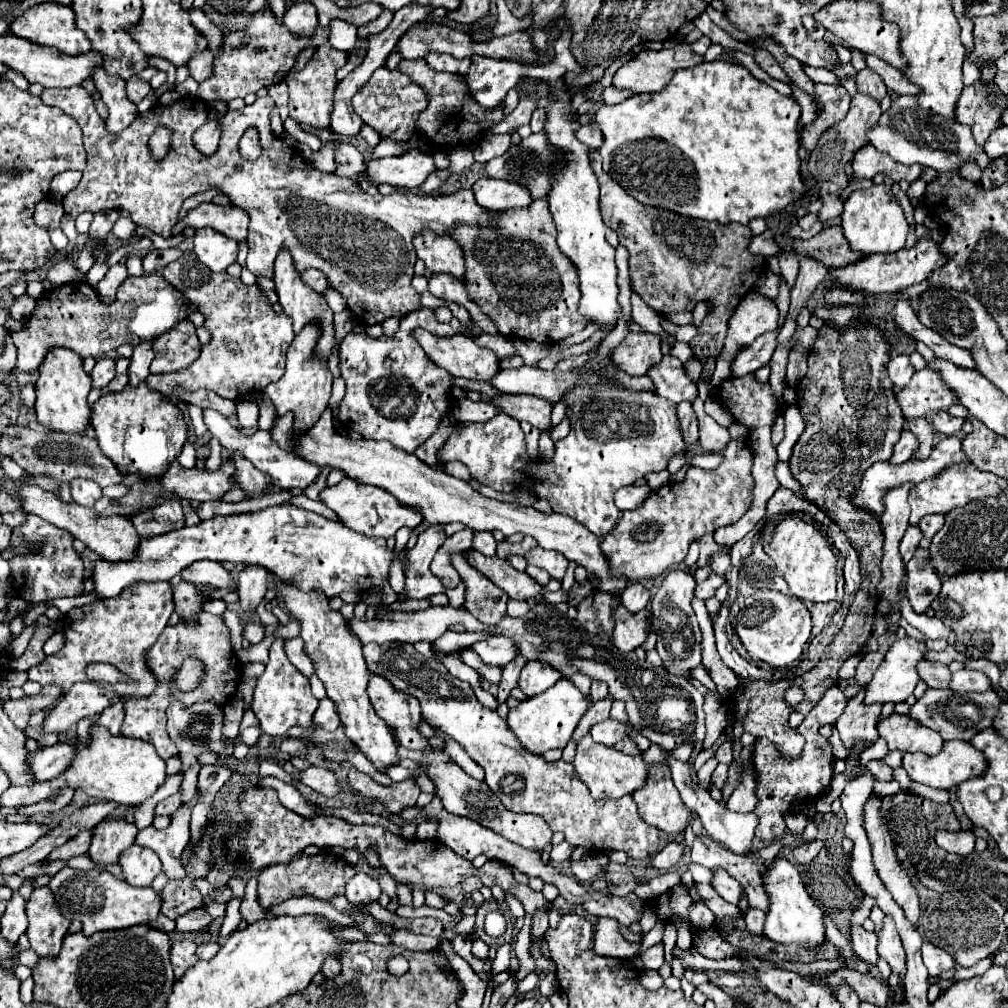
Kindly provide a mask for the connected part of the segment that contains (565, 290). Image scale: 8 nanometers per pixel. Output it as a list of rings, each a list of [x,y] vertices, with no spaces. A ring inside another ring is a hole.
[[[539,198],[527,208],[501,210],[493,214],[491,226],[459,224],[451,232],[451,238],[459,242],[465,258],[465,286],[469,298],[487,314],[499,334],[513,340],[535,340],[539,344],[557,344],[577,332],[581,332],[591,320],[579,314],[579,276],[571,260],[561,254],[555,242],[555,224],[547,208],[547,200]]]

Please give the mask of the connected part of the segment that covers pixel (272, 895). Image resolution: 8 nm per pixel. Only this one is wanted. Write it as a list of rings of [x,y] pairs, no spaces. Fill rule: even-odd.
[[[321,852],[315,856],[305,856],[305,854],[295,854],[287,864],[275,864],[275,866],[267,866],[259,872],[257,880],[259,880],[259,904],[265,908],[271,908],[275,904],[285,902],[287,898],[293,896],[295,890],[305,890],[307,896],[319,898],[319,900],[331,900],[331,896],[343,894],[345,892],[345,884],[355,876],[355,868],[351,864],[347,864],[341,856],[329,854],[329,852]]]

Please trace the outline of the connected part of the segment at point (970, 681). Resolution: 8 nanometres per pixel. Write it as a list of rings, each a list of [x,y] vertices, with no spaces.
[[[959,670],[951,676],[949,688],[955,692],[985,692],[989,690],[989,678],[983,672],[975,670]]]

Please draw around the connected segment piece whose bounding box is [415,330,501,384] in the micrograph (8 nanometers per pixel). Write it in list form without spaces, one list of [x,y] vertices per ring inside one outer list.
[[[419,330],[415,338],[419,338],[419,344],[429,354],[429,358],[455,378],[491,384],[493,376],[501,370],[499,358],[493,350],[479,348],[471,338],[463,338],[463,334],[435,338],[433,334]]]

